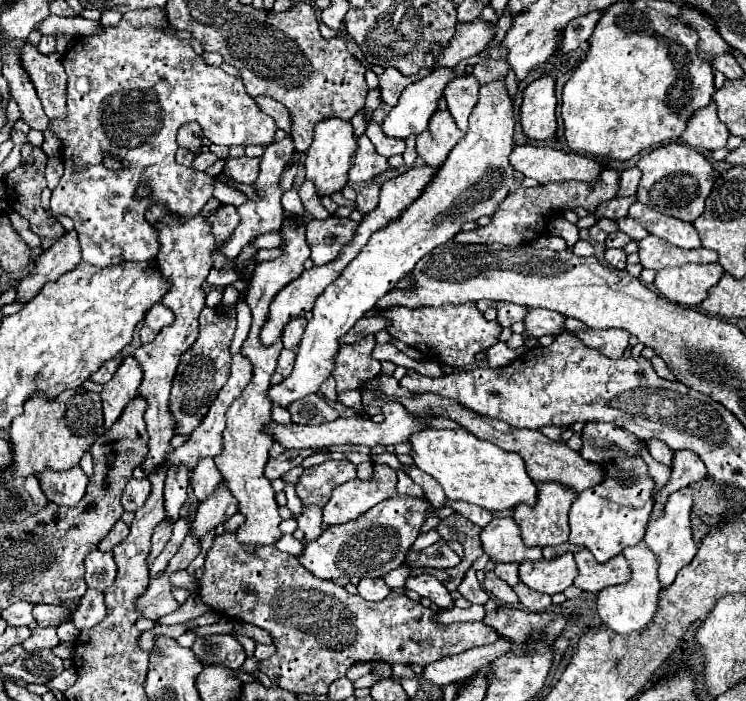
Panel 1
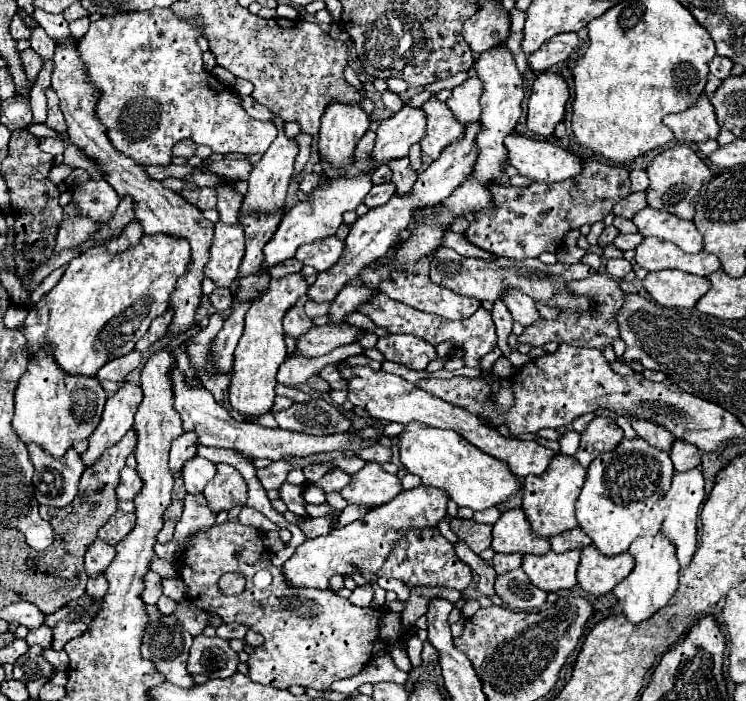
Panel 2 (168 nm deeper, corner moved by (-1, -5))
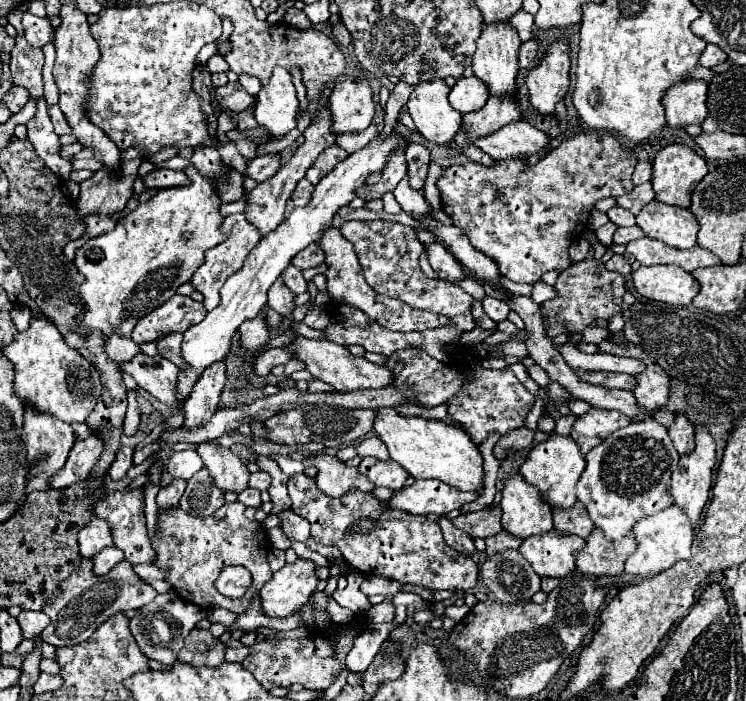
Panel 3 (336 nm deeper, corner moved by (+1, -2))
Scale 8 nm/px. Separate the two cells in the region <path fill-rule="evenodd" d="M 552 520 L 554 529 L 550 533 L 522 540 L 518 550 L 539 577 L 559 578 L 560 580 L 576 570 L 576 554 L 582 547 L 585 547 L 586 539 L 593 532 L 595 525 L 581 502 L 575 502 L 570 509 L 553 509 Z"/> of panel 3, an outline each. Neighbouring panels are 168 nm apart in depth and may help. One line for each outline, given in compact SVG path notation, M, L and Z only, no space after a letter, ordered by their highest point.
M575 502L570 509L553 509L552 520L553 528L557 531L569 535L577 535L582 540L586 540L595 528L585 506L581 502Z
M554 528L545 535L522 540L518 550L539 577L560 580L576 570L576 554L585 544L586 540L581 537L561 533Z

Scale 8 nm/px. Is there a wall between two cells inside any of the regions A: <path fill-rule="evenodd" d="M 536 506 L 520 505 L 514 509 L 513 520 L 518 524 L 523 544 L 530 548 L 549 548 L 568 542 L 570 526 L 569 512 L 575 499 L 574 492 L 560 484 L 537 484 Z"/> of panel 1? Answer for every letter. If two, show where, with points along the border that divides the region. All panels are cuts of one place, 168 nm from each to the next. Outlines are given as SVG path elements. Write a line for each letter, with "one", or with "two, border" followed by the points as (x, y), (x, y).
A: one

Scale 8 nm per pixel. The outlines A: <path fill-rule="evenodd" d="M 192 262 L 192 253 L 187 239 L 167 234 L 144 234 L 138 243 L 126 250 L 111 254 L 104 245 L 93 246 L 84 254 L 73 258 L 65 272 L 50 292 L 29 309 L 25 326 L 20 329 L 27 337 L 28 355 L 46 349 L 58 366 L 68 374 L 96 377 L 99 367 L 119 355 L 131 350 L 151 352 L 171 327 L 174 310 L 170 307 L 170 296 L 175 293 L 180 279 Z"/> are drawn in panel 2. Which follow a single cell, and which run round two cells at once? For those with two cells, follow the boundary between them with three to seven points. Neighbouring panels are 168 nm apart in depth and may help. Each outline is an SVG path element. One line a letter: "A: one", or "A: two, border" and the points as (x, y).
A: two, border (169, 307), (148, 326), (134, 343), (134, 348)

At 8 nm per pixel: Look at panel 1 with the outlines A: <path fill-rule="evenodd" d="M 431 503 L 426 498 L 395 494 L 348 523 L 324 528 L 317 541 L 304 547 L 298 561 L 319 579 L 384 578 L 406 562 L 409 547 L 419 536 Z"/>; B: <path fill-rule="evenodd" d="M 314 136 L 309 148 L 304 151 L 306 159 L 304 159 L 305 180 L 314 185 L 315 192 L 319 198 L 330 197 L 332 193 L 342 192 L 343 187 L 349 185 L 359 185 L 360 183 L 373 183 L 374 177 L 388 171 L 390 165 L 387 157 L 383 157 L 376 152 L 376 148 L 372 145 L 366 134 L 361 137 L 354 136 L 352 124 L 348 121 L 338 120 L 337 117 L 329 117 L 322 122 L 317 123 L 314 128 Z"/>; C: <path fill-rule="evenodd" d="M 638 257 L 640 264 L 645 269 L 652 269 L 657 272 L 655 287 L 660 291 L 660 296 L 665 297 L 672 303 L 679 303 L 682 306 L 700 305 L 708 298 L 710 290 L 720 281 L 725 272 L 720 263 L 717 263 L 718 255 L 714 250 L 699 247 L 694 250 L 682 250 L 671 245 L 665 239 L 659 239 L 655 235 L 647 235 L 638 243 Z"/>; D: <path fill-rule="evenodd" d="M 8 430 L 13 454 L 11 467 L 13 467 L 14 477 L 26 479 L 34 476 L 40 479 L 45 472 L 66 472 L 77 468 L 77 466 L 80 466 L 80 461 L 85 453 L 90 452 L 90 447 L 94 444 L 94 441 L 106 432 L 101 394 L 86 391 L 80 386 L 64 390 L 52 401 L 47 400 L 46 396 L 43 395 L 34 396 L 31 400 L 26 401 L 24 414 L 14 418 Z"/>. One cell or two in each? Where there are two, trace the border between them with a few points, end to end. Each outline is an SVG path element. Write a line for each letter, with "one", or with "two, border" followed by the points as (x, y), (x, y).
A: one
B: two, border (357, 138), (354, 159), (348, 172), (348, 184)
C: two, border (716, 262), (685, 262), (657, 272)
D: one

